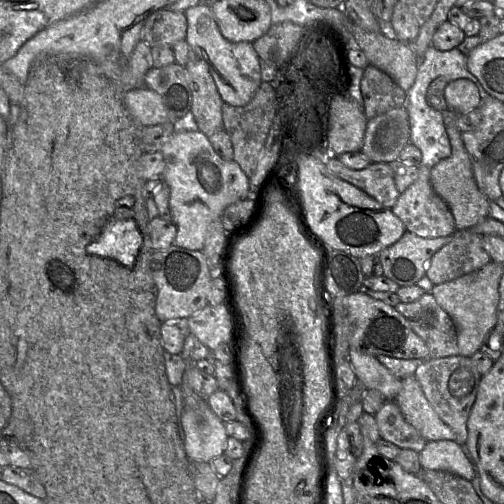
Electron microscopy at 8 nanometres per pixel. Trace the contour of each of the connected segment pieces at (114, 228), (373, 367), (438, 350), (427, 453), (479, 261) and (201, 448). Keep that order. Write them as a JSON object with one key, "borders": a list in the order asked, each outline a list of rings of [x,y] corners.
{"borders":[[[[111,220],[87,246],[91,255],[113,260],[122,266],[134,266],[142,239],[133,220]]],[[[349,349],[348,360],[365,389],[379,391],[386,401],[394,401],[402,388],[402,379],[393,375],[374,356]]],[[[424,293],[411,303],[400,302],[394,308],[423,339],[429,349],[429,358],[460,355],[455,324],[431,293]]],[[[456,441],[427,442],[420,452],[421,467],[427,470],[449,472],[468,481],[474,479],[474,470]]],[[[456,230],[452,240],[431,257],[425,276],[435,286],[484,267],[491,258],[482,247],[481,236],[470,230]]],[[[201,399],[198,405],[183,406],[181,422],[184,430],[184,450],[190,461],[210,462],[224,453],[228,438],[225,423],[211,410],[207,399]]]]}

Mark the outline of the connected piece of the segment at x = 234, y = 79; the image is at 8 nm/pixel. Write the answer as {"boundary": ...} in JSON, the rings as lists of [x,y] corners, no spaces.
{"boundary":[[[199,3],[185,12],[187,21],[186,41],[209,68],[222,101],[232,106],[244,106],[250,102],[260,84],[260,59],[250,42],[230,42],[226,40],[215,21],[211,8]]]}

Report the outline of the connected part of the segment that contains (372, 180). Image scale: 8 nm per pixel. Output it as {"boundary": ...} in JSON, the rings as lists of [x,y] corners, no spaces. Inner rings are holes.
{"boundary":[[[330,156],[324,158],[324,164],[336,177],[362,190],[386,208],[391,209],[400,195],[395,185],[393,169],[389,163],[371,163],[361,170],[353,170],[342,164],[337,157]]]}

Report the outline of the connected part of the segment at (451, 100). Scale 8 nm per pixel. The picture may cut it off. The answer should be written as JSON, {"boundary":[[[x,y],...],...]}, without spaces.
{"boundary":[[[467,79],[449,81],[444,88],[444,99],[457,114],[468,113],[481,105],[477,87]]]}

